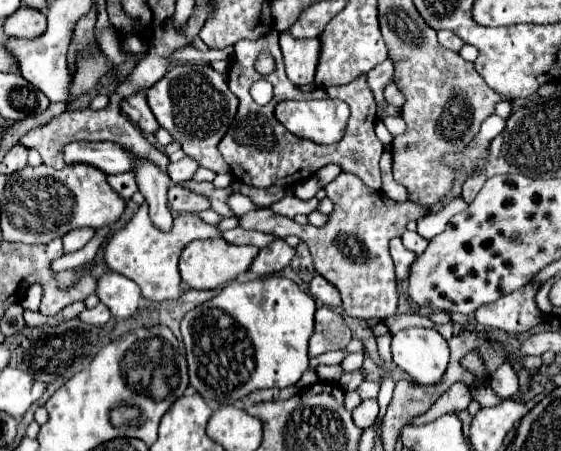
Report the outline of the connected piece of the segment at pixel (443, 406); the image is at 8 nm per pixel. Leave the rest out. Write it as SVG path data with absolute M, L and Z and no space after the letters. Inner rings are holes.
M454 383L424 415L416 417L414 423L428 423L434 417L440 417L444 413L456 413L456 411L464 411L468 407L468 403L472 401L470 389L464 383Z

